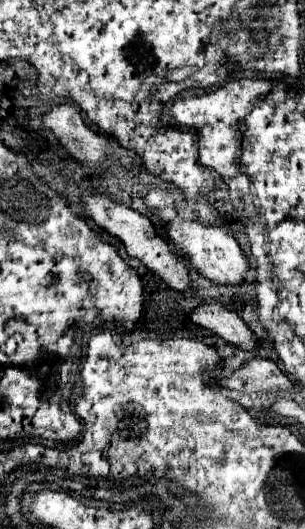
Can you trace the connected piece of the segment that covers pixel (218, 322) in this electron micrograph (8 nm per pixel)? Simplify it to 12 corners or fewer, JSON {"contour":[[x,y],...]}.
{"contour":[[215,300],[195,308],[193,324],[247,352],[257,338],[235,310]]}

